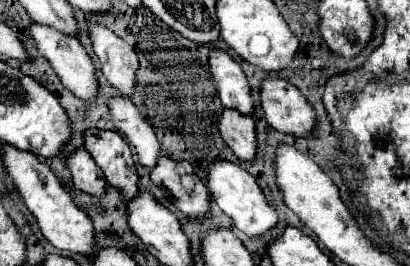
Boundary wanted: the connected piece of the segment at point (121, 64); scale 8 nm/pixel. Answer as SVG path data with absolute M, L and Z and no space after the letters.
M91 23L89 35L95 47L95 55L101 61L101 73L119 91L121 97L129 99L137 83L135 81L135 73L139 69L137 53L133 51L131 45L127 45L121 37L117 37L103 25Z

